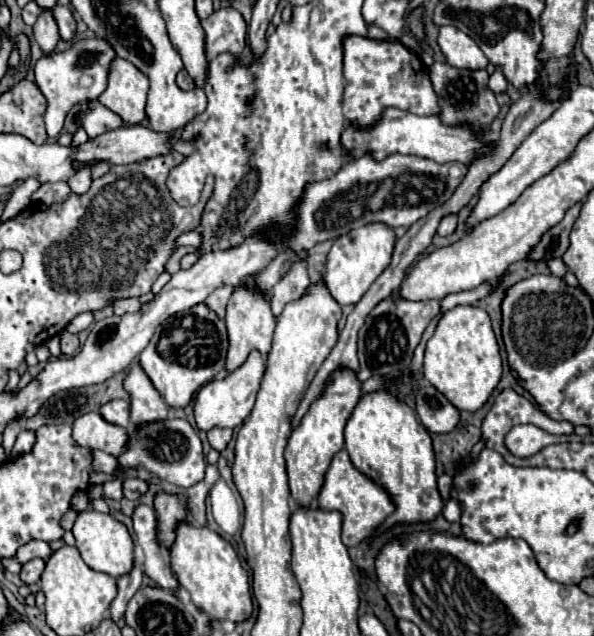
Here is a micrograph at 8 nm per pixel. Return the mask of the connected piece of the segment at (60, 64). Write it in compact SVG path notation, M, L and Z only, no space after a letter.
M85 38L73 42L73 46L65 52L57 52L53 56L43 56L37 66L35 66L35 84L47 98L47 114L45 114L45 124L47 124L47 134L49 136L59 136L63 128L63 120L67 112L87 100L99 98L99 94L107 88L107 78L111 70L111 62L115 60L115 50L113 46L103 40L103 38Z

